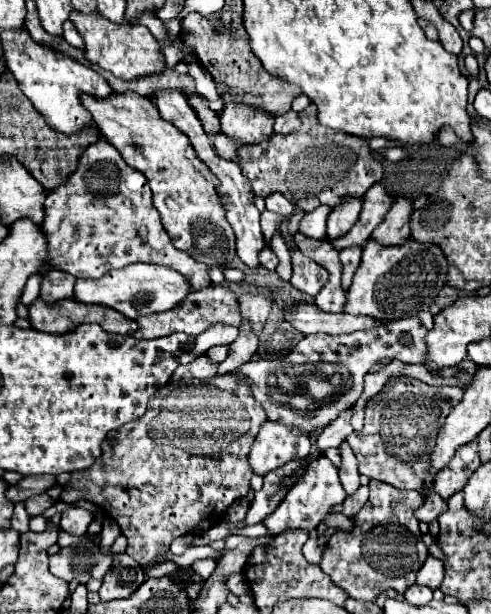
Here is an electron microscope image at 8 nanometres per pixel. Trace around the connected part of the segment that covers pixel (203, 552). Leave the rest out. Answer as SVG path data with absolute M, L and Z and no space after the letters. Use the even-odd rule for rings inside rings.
M208 545L191 547L188 548L184 554L180 556L174 555L170 550L165 553L159 553L157 556L157 561L161 559L162 555L165 555L166 558L174 563L176 563L180 567L184 567L184 569L188 569L192 566L192 564L199 559L217 559L222 558L226 550L222 550L220 552L216 551L212 547Z

